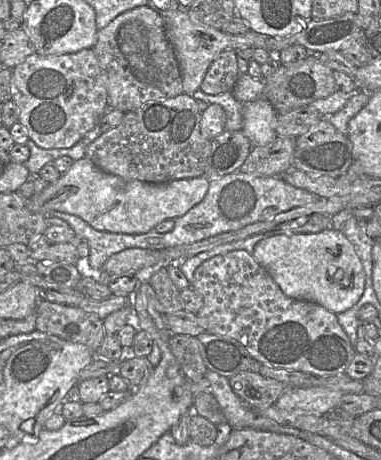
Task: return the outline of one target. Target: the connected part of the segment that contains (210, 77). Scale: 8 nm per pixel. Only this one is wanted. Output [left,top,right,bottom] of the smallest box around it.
[199,50,238,95]

